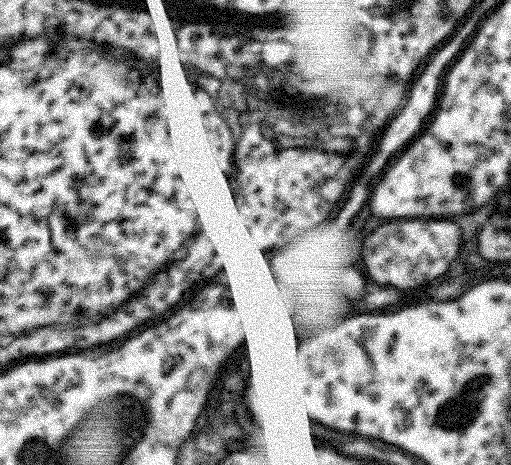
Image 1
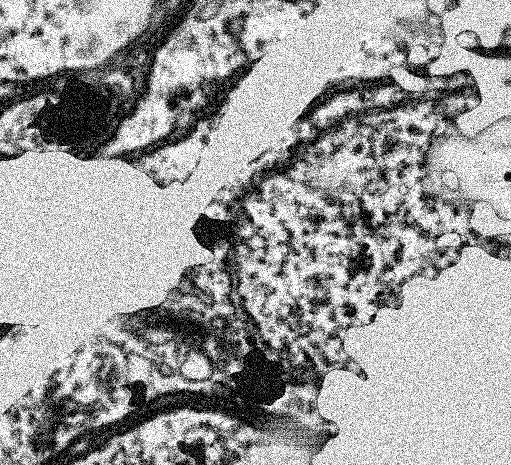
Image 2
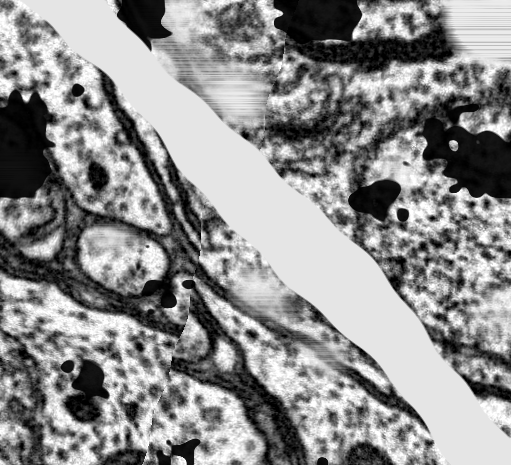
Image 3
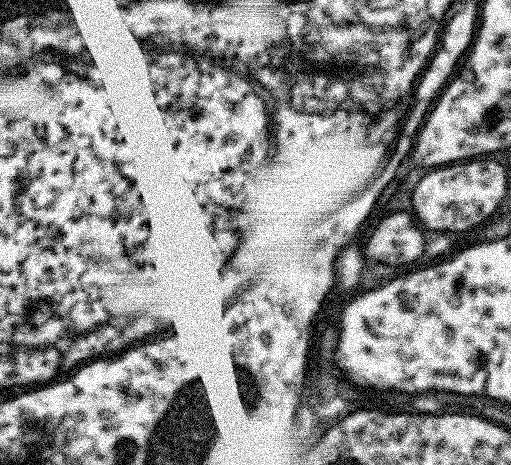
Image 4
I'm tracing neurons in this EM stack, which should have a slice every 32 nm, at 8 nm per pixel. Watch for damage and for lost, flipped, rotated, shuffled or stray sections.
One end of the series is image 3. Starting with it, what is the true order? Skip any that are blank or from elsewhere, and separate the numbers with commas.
3, 4, 1, 2

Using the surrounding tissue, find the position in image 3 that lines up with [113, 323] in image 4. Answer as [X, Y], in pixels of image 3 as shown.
[474, 355]

